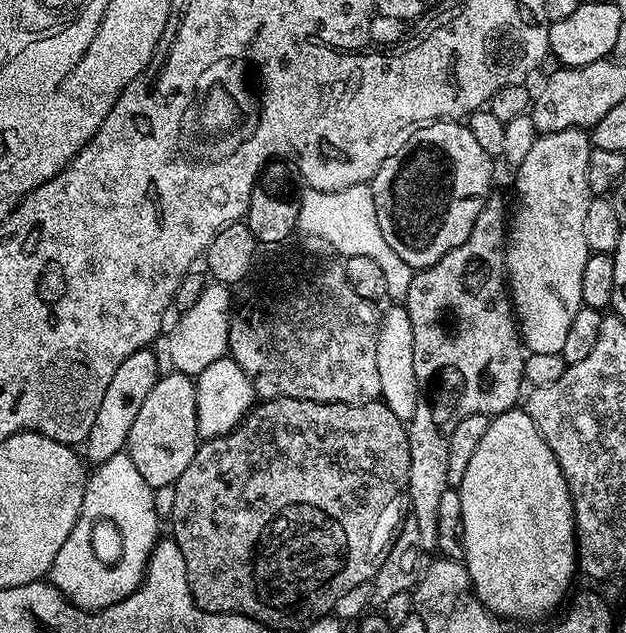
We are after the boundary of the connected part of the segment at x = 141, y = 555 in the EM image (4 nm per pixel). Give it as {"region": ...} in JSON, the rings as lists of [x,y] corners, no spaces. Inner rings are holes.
{"region":[[[127,451],[114,454],[89,475],[74,530],[62,542],[47,579],[77,608],[99,610],[114,606],[144,581],[148,559],[161,535],[160,524],[153,488],[138,474]]]}

